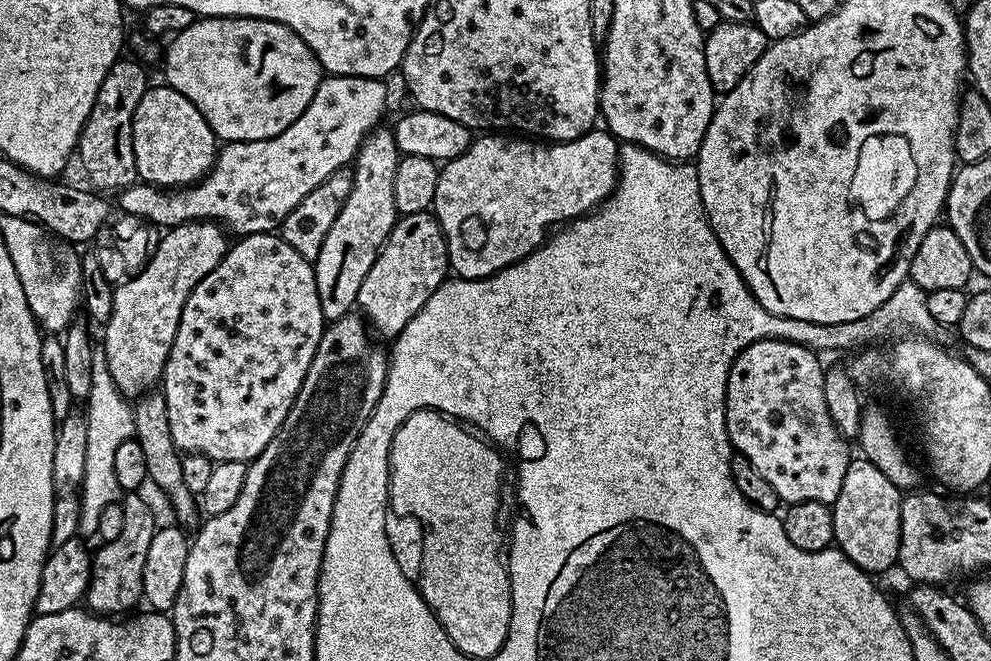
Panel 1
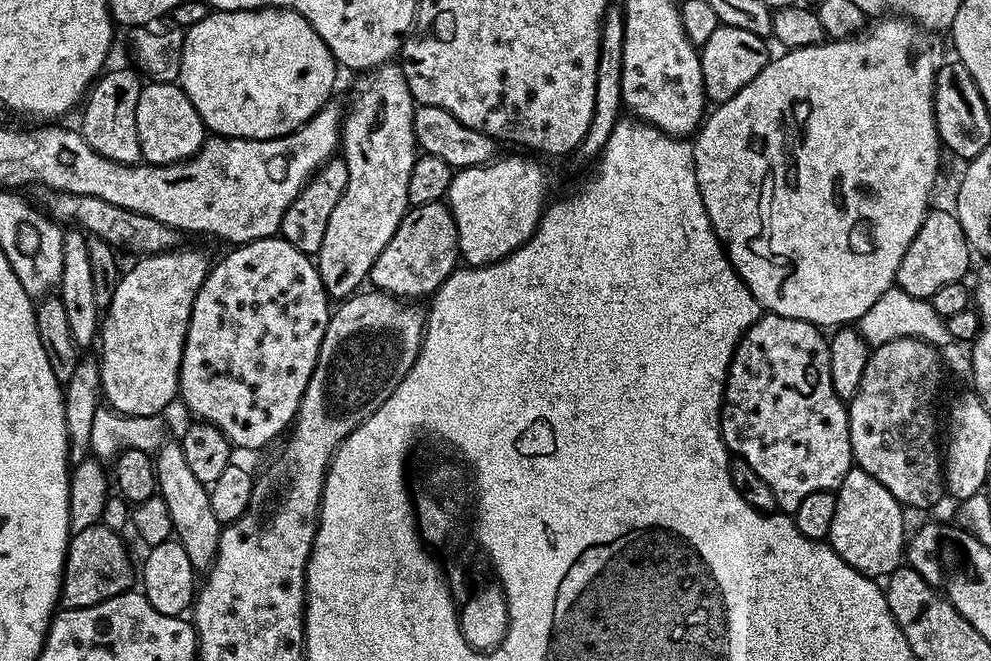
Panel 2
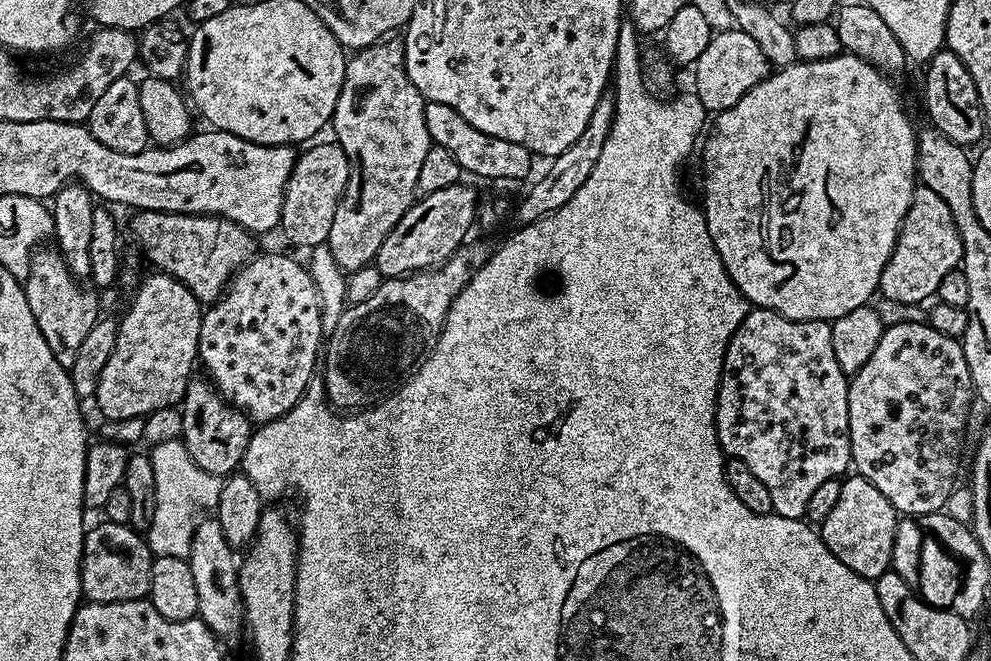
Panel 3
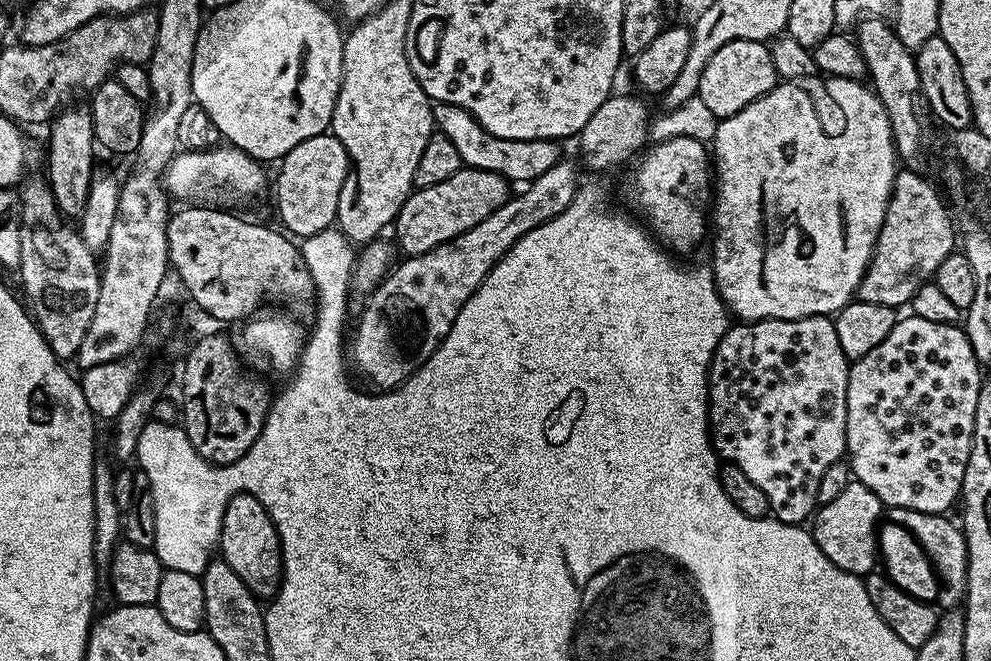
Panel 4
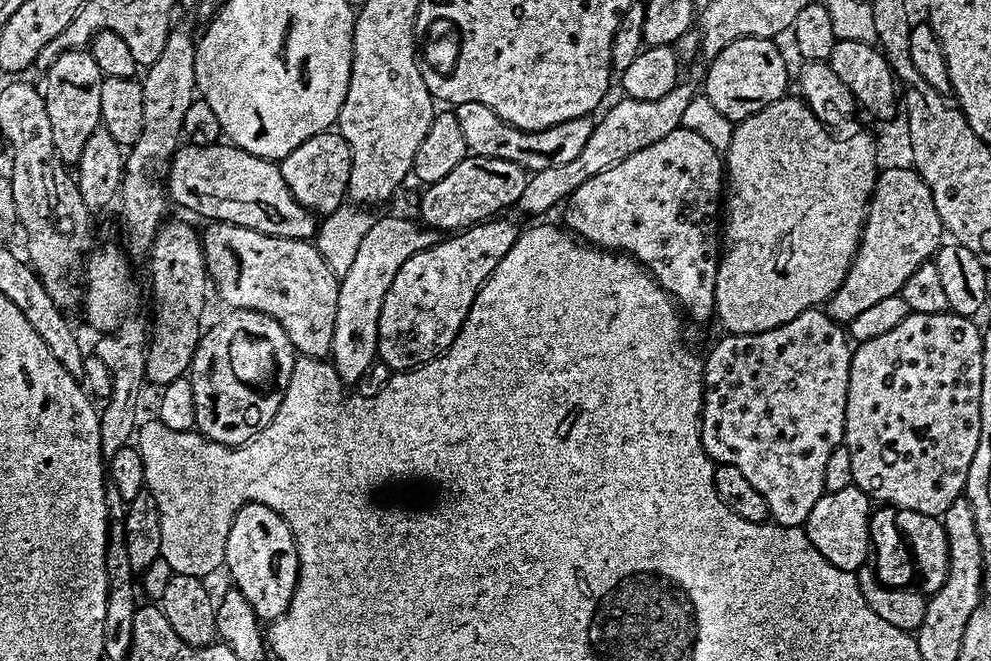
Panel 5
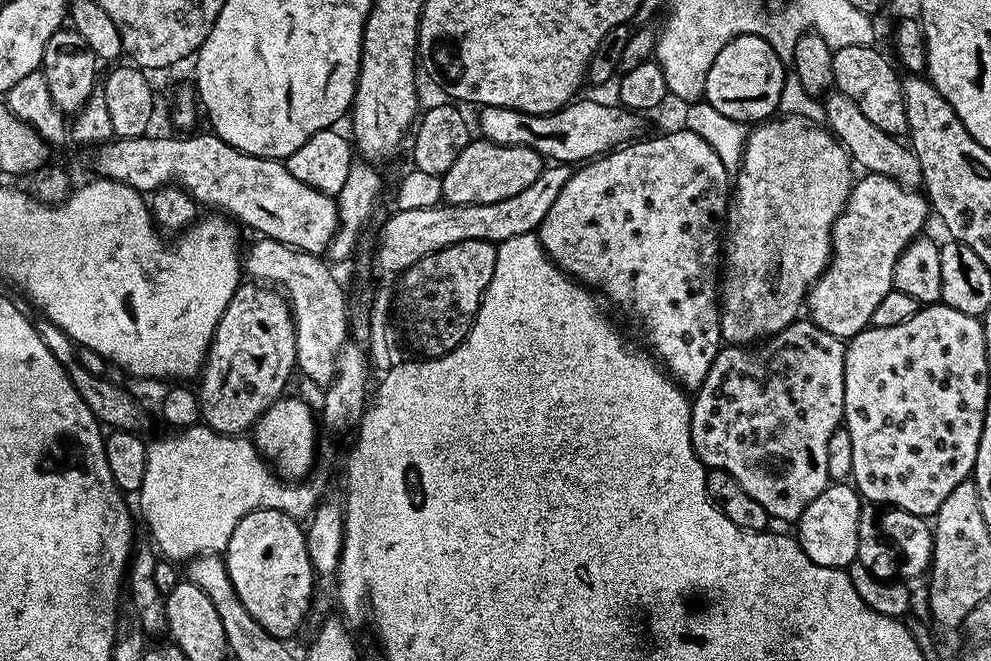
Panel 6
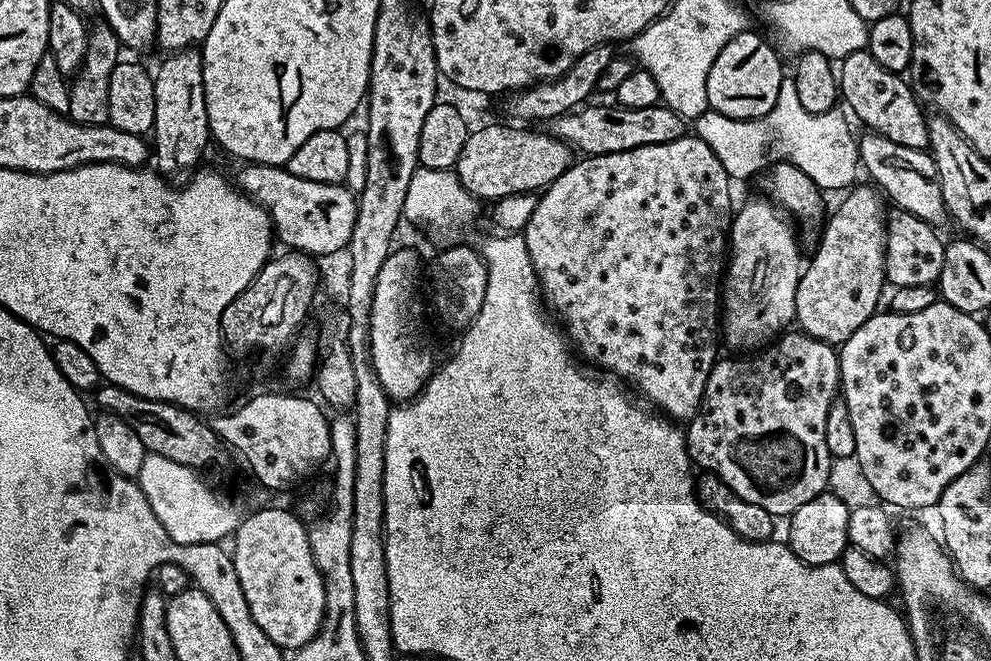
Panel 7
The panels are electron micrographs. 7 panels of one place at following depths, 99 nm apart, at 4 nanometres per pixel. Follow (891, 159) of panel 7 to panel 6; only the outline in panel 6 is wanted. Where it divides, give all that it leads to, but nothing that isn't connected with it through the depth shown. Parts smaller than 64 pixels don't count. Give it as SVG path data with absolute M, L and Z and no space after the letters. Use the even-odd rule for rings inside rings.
M832 90L823 97L824 120L826 127L852 157L857 165L864 167L865 173L873 172L882 174L886 178L894 178L907 188L919 189L922 184L920 175L920 163L907 143L901 142L897 137L886 134L886 130L878 130L862 110L858 110L858 105L846 94Z

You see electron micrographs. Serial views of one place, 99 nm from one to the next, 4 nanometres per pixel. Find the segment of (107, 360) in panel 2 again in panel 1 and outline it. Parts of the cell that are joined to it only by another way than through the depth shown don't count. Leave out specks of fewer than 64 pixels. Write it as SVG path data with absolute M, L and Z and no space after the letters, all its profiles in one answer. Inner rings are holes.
M191 220L188 224L169 228L161 235L148 265L137 276L115 289L114 310L108 323L102 328L102 351L106 354L114 386L118 386L118 390L126 398L139 398L161 383L170 346L174 346L174 334L178 334L178 322L182 318L186 298L190 298L194 286L198 286L198 282L202 282L202 278L206 278L206 274L210 274L210 270L214 270L218 262L222 262L230 247L230 240L227 238L229 239L225 229L211 220Z

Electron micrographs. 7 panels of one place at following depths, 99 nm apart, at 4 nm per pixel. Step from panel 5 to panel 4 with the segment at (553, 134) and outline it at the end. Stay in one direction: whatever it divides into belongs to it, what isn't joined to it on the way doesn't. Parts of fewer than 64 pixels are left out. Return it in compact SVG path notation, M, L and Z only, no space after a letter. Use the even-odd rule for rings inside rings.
M436 104L432 110L435 127L450 142L454 142L460 155L461 165L490 170L494 174L504 177L509 182L524 180L531 182L538 179L550 166L554 166L562 158L561 145L555 140L507 140L490 134L466 110L453 104Z

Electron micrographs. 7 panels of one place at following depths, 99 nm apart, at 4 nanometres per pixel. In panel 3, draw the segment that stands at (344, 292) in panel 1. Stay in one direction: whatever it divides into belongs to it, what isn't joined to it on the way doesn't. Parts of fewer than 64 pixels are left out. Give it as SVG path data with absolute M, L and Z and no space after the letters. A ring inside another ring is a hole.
M385 38L379 40L376 44L371 44L368 48L353 51L347 57L347 61L348 65L346 66L346 74L342 82L342 90L338 94L338 106L332 115L330 128L331 131L336 131L336 136L334 136L335 143L340 144L346 154L350 166L350 178L348 179L344 196L340 199L338 206L334 210L334 223L330 225L330 234L328 235L326 247L330 250L330 254L334 254L334 262L338 262L338 266L344 269L345 273L352 274L352 272L358 271L359 268L366 267L367 264L369 267L375 261L382 242L386 242L386 234L390 234L390 230L394 230L394 226L400 221L402 214L406 214L406 210L417 199L418 170L422 167L422 161L426 159L426 150L432 147L433 143L430 134L426 130L426 114L424 113L426 101L424 95L417 90L414 82L410 82L410 78L406 74L403 39Z

